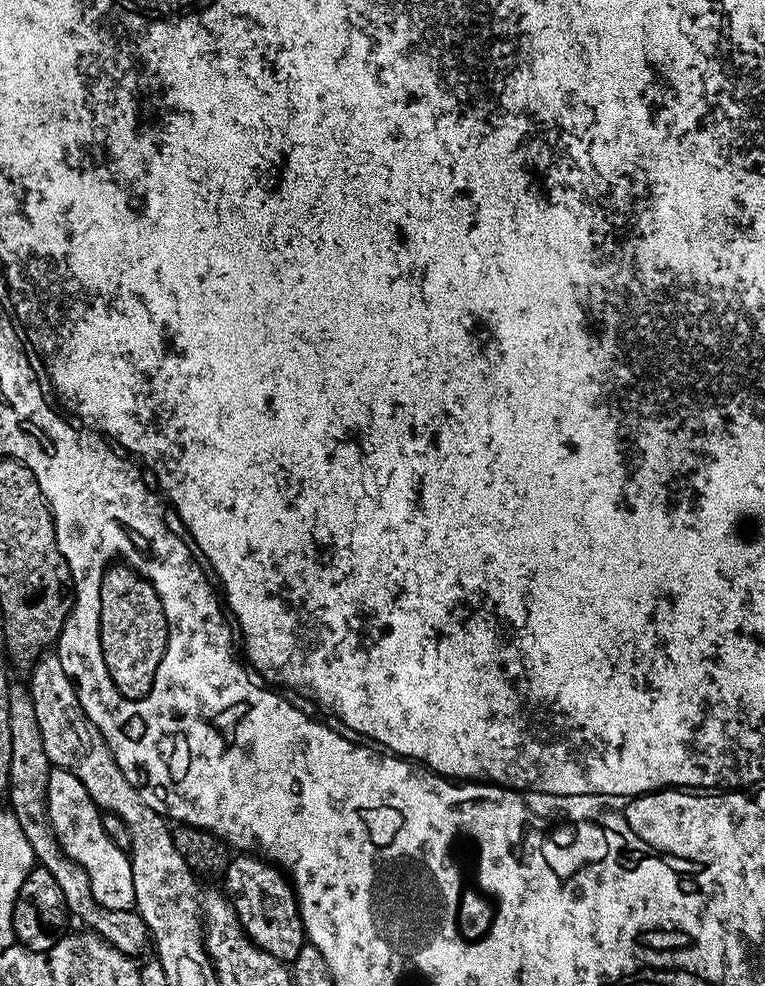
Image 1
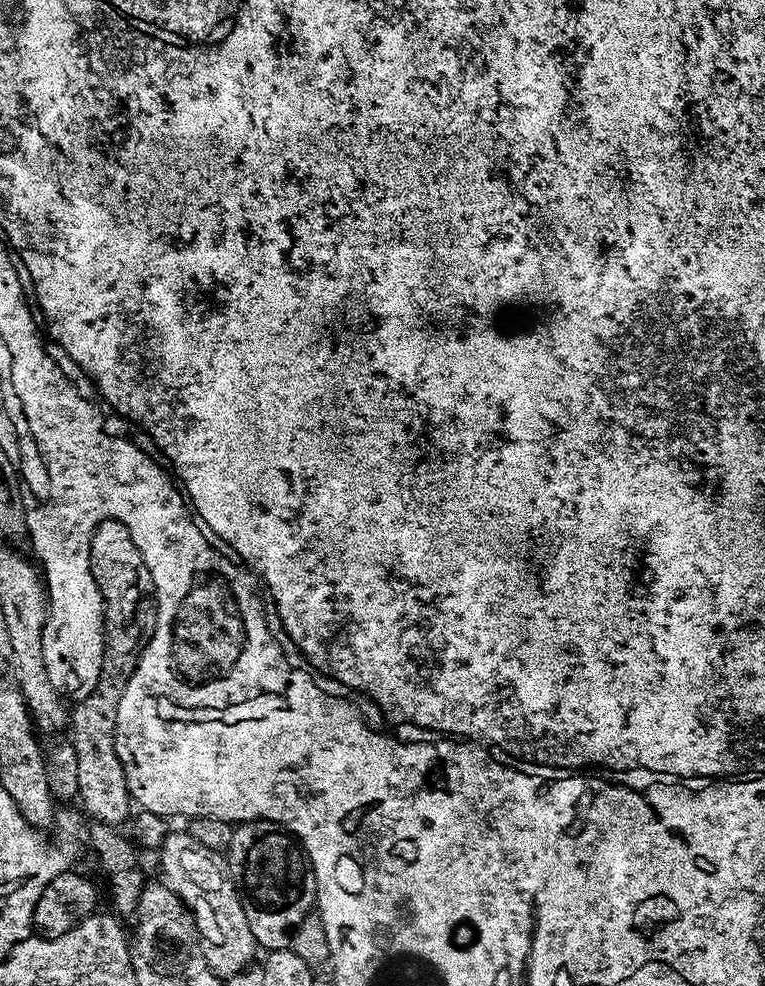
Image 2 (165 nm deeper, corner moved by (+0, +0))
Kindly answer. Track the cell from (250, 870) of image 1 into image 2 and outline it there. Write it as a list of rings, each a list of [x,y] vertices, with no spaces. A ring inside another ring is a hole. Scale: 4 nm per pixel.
[[[246,820],[235,825],[226,863],[236,881],[236,891],[250,922],[250,934],[254,934],[257,945],[268,952],[287,949],[292,943],[293,930],[313,911],[316,902],[316,875],[307,852],[280,825],[270,820]]]

